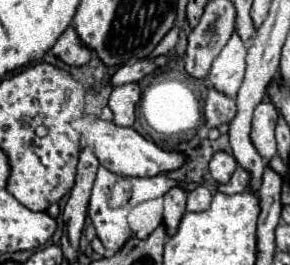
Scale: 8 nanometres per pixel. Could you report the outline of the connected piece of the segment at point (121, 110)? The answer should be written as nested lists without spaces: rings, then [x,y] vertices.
[[[123,84],[113,88],[109,98],[109,108],[113,110],[113,122],[117,126],[133,126],[135,124],[135,104],[139,102],[139,86]]]

